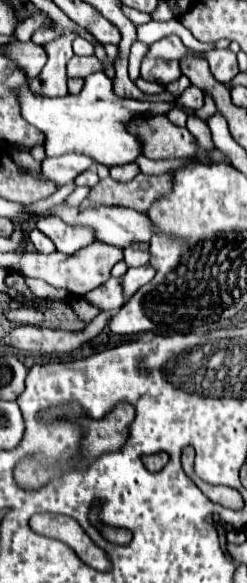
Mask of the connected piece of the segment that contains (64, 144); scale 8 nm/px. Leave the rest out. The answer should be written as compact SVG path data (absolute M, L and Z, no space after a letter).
M92 73L86 77L84 89L78 95L66 95L66 97L38 97L30 91L30 87L18 89L20 107L24 119L38 127L46 135L46 157L56 157L64 153L82 153L94 159L96 163L104 167L116 167L136 161L142 155L142 143L140 139L128 131L128 125L136 119L150 119L154 115L166 115L174 107L202 107L204 105L204 93L200 89L194 89L190 85L184 95L180 95L176 101L134 101L134 99L120 99L112 93L112 81L104 73Z

